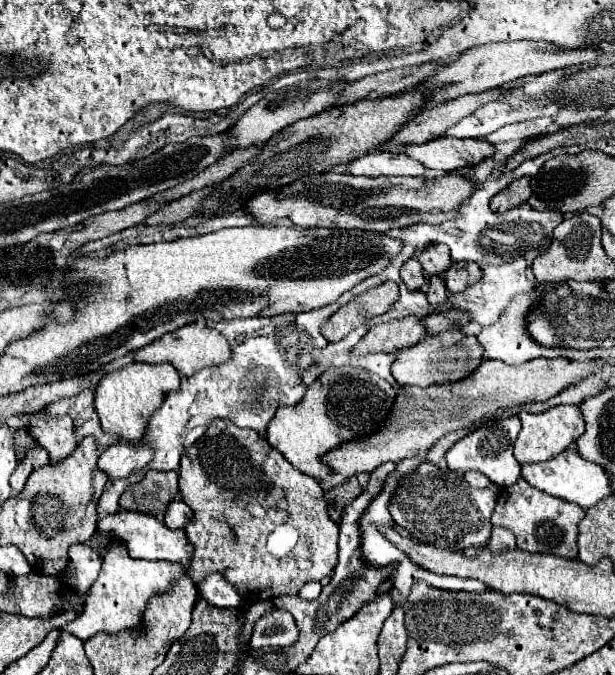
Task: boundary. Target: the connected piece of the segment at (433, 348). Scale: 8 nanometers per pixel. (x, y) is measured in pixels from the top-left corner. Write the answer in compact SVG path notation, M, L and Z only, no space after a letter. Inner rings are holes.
M448 329L436 337L424 337L414 347L402 349L396 355L396 361L392 363L392 375L402 387L444 385L444 383L456 383L460 379L466 379L480 367L482 361L484 361L484 347L478 343L474 335L464 335L460 333L460 329Z

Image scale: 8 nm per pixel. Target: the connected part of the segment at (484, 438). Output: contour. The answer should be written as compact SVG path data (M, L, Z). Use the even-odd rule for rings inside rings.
M518 417L498 419L498 421L492 421L492 423L484 425L484 427L480 427L478 431L474 431L474 433L466 435L464 439L460 439L446 453L448 469L450 471L460 471L460 473L480 471L500 487L512 485L520 477L520 465L512 455L512 447L514 447L514 441L516 441L518 433L520 433L520 419Z

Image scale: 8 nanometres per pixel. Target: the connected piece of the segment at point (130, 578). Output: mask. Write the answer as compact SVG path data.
M98 531L86 541L88 547L96 549L102 557L102 569L98 579L88 589L84 597L84 609L72 623L66 623L64 629L76 635L82 641L98 633L114 635L120 631L140 631L144 611L154 595L164 595L170 591L172 583L184 575L184 567L180 563L168 561L146 561L146 559L132 559L128 555L126 543L110 541L108 537L100 535Z

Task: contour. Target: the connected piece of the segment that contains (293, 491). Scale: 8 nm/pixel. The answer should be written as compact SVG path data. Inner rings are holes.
M216 419L216 423L212 423L212 427L208 427L208 431L204 433L204 439L200 439L192 449L184 451L184 455L180 459L180 483L178 485L180 485L180 493L182 493L184 503L194 511L194 521L186 527L186 537L188 537L190 545L194 547L194 553L192 553L192 559L190 559L190 567L188 567L188 577L194 583L200 583L210 573L220 573L220 575L224 575L228 579L228 583L234 585L234 589L238 591L238 595L244 601L258 601L258 599L274 599L274 597L280 597L280 595L296 595L304 583L320 581L322 577L330 575L330 571L334 571L334 567L338 563L338 525L328 515L328 499L326 499L324 489L320 487L320 483L316 479L300 473L290 461L284 459L284 455L278 449L270 447L268 441L264 437L260 437L256 431L236 427L234 423L230 423L226 419ZM282 523L292 525L300 533L300 541L296 543L296 547L292 549L292 553L288 557L278 559L278 557L270 555L270 551L266 549L266 539L268 539L268 533L276 525L282 525Z

